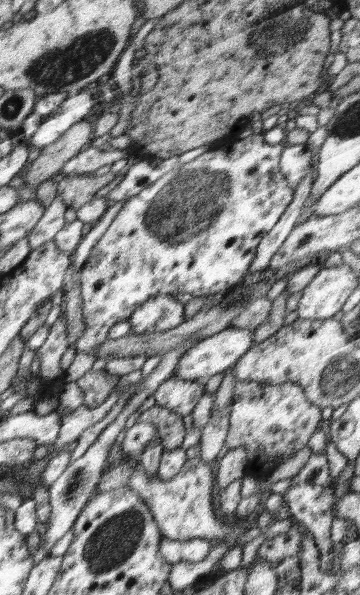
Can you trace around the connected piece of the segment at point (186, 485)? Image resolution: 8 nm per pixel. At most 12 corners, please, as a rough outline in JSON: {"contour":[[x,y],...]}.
{"contour":[[200,456],[174,478],[150,478],[140,465],[126,486],[151,509],[163,538],[225,538],[250,529],[225,526],[210,510],[212,464]]}

